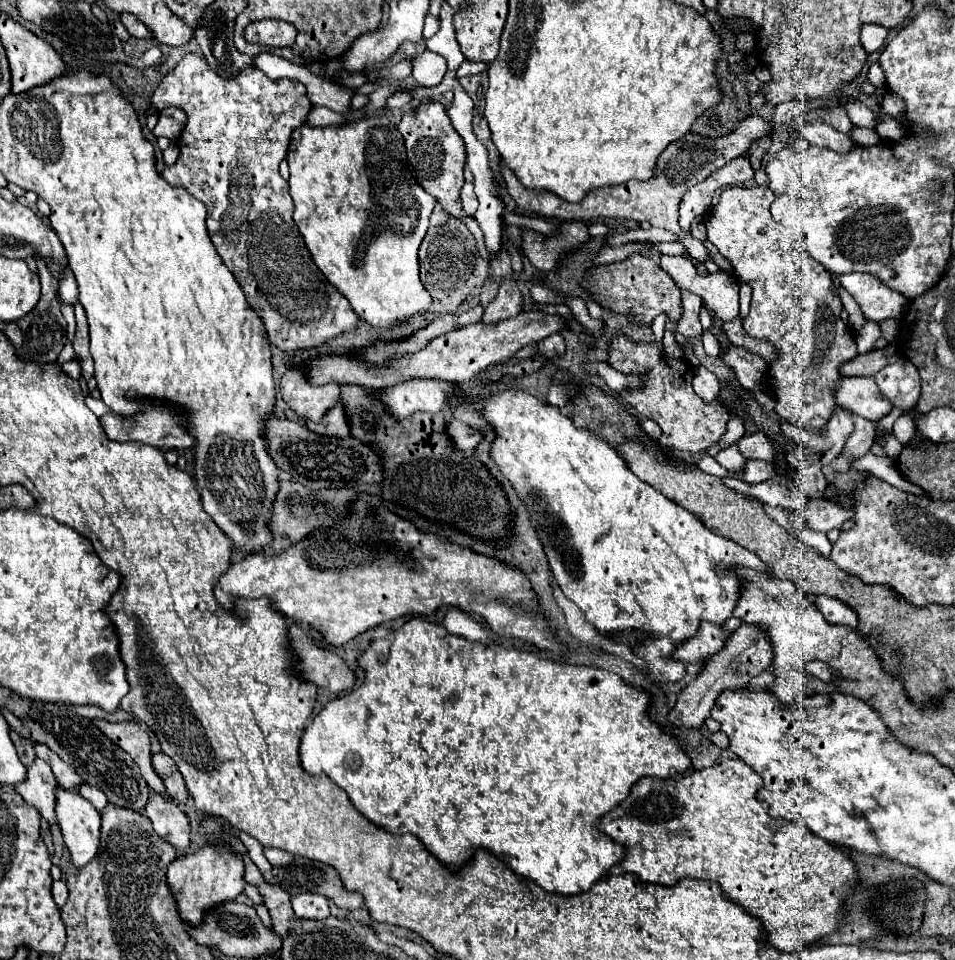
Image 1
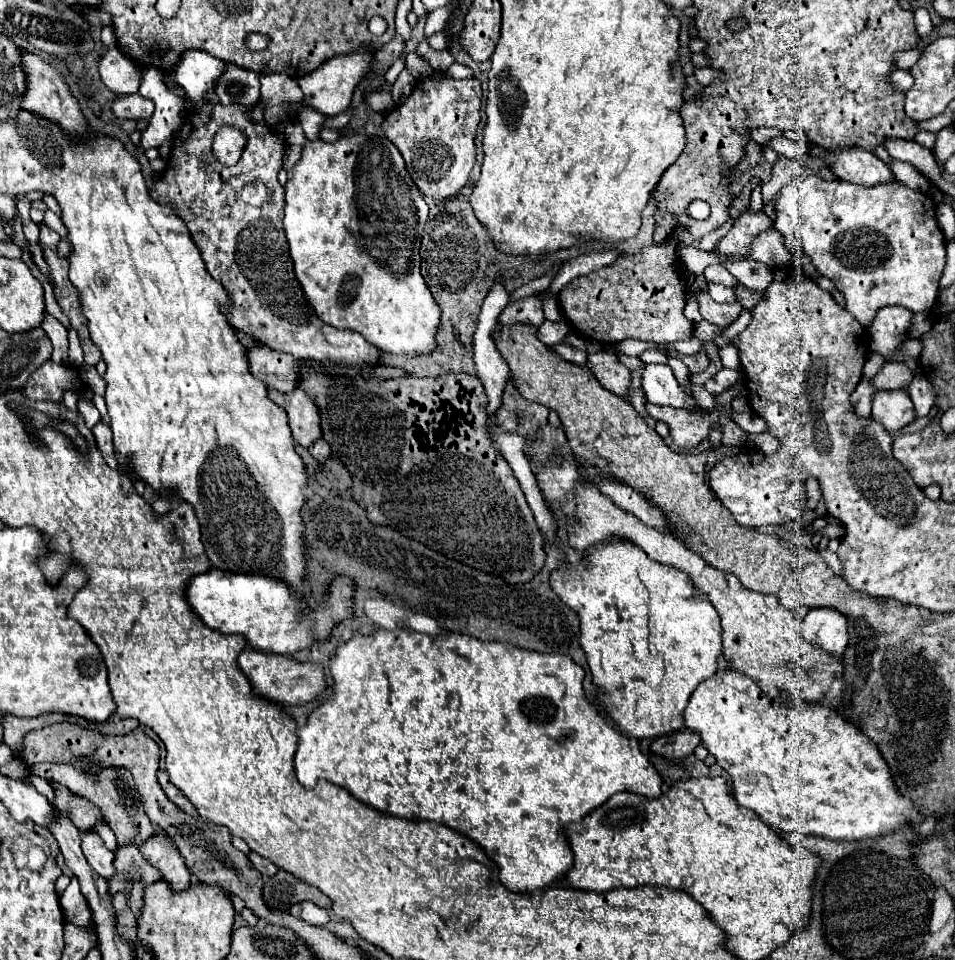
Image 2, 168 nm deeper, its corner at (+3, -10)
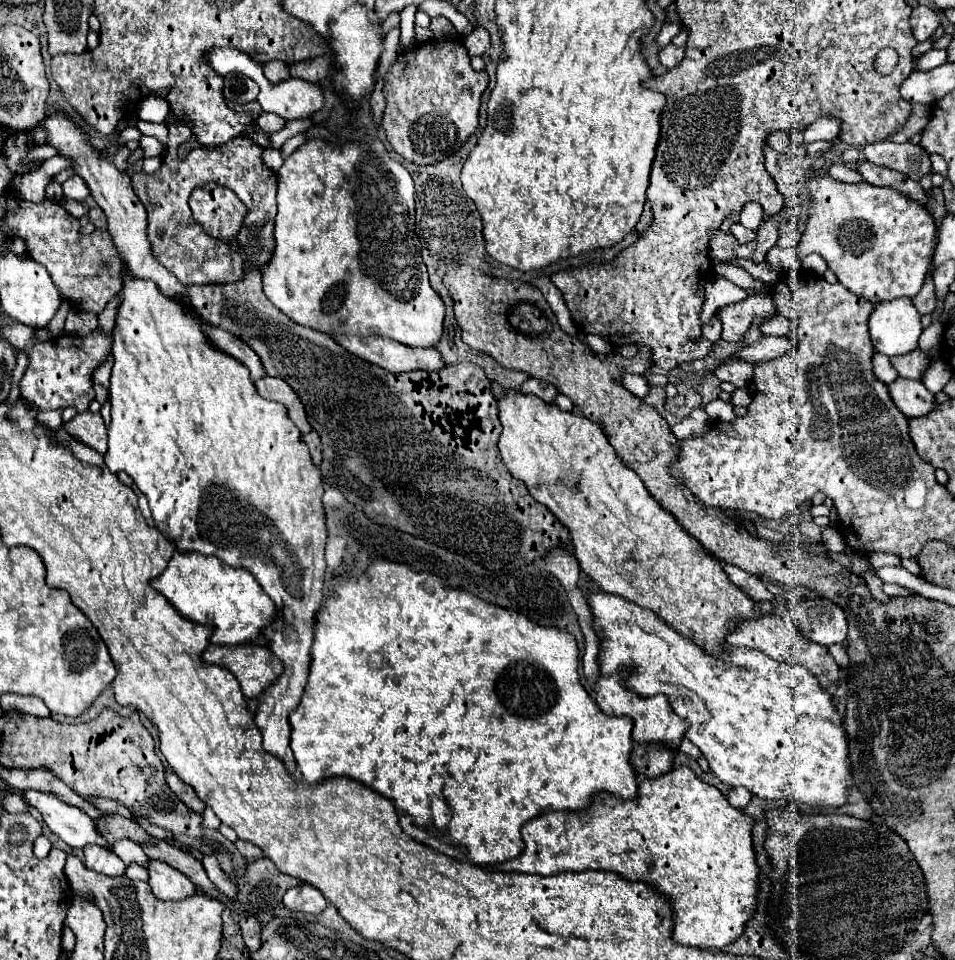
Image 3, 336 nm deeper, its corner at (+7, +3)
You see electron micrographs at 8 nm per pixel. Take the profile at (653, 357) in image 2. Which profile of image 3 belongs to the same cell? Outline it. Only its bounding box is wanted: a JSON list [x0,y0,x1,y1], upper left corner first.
[700,276,750,326]

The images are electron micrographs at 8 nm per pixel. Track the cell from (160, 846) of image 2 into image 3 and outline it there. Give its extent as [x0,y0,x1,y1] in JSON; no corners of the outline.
[148,860,196,902]

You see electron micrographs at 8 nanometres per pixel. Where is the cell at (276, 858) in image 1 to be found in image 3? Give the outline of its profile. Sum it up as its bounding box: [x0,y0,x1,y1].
[234,840,264,862]

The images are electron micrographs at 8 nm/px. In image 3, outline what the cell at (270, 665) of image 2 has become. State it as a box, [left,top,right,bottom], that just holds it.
[202,644,282,698]

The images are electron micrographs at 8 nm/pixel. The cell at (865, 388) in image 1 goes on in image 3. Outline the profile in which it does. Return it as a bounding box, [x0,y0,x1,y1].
[888,378,936,418]

